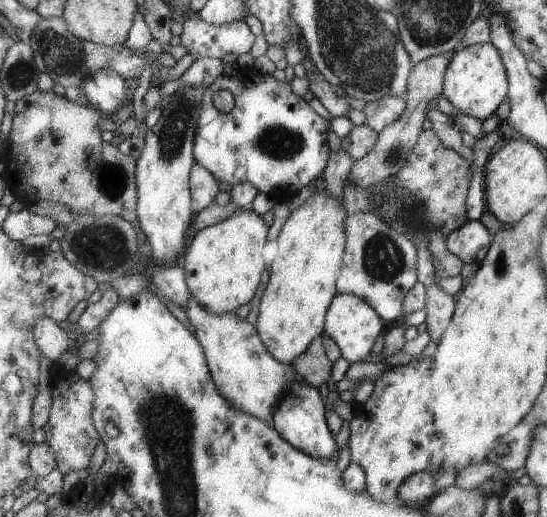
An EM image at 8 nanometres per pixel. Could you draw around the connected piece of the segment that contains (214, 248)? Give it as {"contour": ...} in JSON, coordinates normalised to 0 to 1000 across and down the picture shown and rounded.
{"contour":[[[457,402],[428,404],[410,426],[356,449],[340,487],[333,491],[338,547],[349,574],[395,607],[430,602],[441,588],[455,584],[468,553],[475,549],[475,526],[486,515],[479,503],[483,468],[486,468],[486,437],[479,429],[477,416],[470,416]]]}

